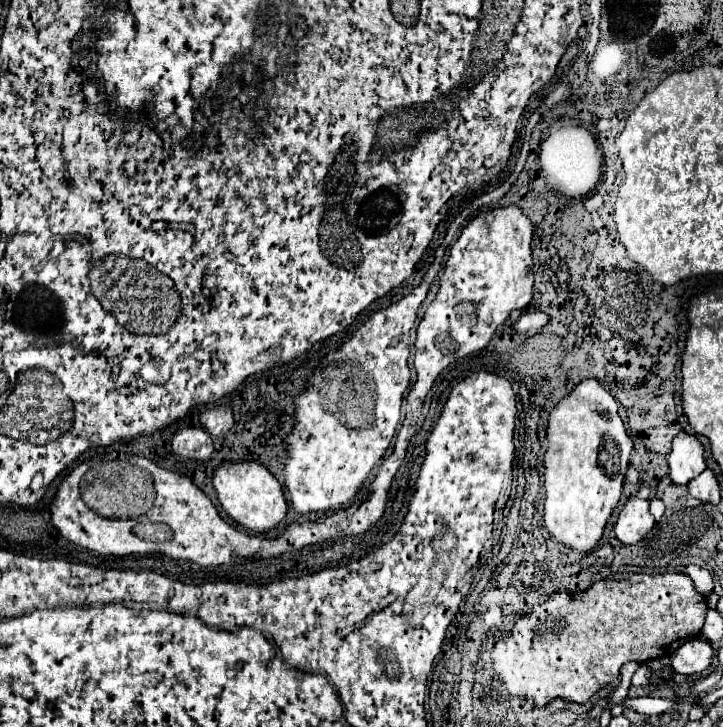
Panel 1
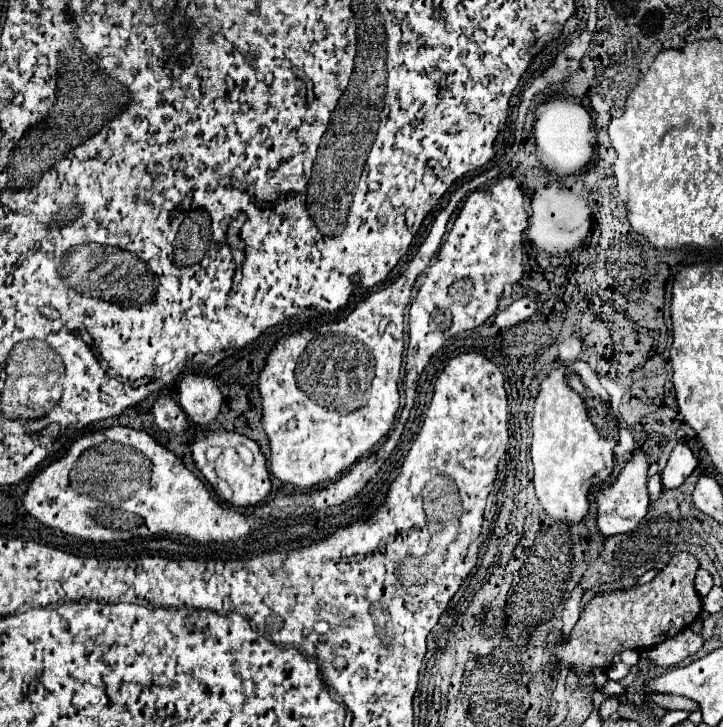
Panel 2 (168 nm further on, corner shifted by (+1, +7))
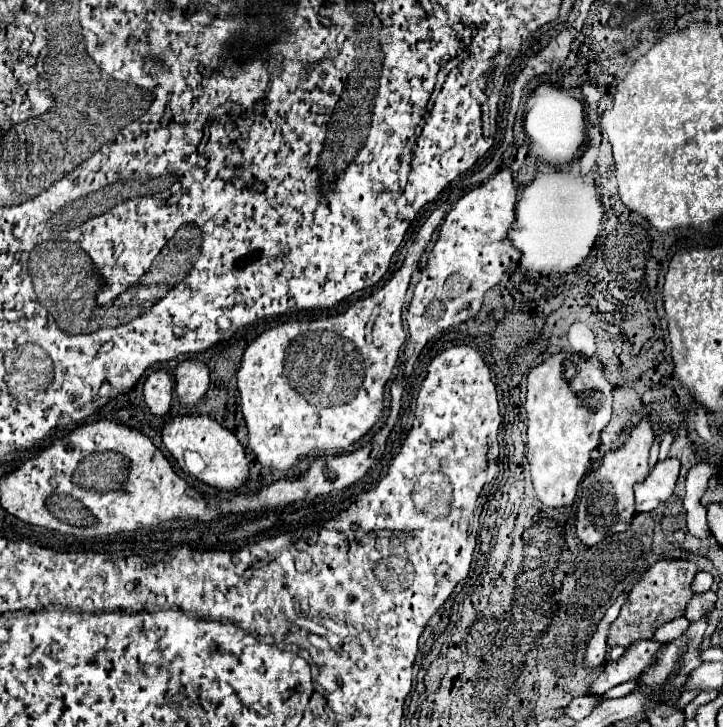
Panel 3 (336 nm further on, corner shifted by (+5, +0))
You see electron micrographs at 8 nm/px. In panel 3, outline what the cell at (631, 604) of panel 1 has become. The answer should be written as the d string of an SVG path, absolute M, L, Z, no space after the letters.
M661 559L657 565L651 565L643 579L633 587L629 601L621 607L619 617L611 623L607 645L609 647L629 647L639 639L651 639L659 625L669 623L685 615L685 607L691 601L691 581L697 573L697 565L683 559Z

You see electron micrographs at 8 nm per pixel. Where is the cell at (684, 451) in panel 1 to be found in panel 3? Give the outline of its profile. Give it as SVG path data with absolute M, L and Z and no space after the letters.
M665 459L655 465L655 469L647 475L645 483L639 483L635 487L637 513L653 511L673 495L679 469L681 469L681 461L677 459Z

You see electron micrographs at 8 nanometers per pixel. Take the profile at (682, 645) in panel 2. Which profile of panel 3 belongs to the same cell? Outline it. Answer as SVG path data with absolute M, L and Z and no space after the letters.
M651 639L629 645L619 661L607 661L601 677L591 683L591 693L603 695L605 691L609 691L611 687L615 687L619 683L637 679L657 661L657 651L661 647L663 647L663 643L651 641Z

